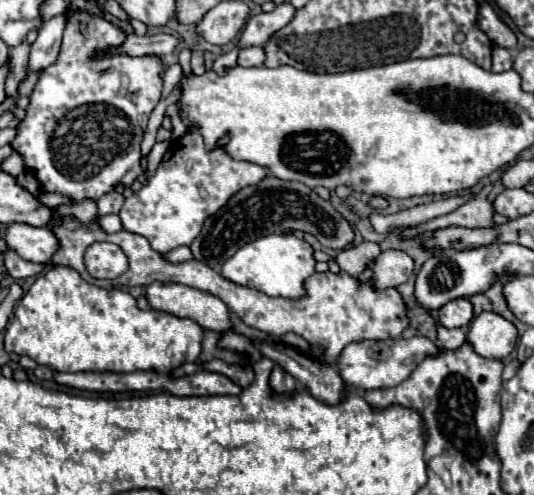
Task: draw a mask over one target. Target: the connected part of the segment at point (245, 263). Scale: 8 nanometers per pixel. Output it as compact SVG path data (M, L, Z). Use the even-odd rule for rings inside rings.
M266 235L240 247L240 251L224 263L222 275L236 285L258 289L270 297L298 299L304 295L304 279L312 275L316 265L312 253L312 247L304 239L296 239L292 235Z

